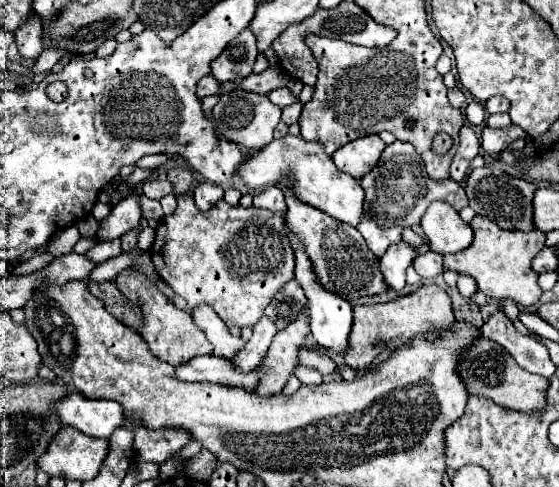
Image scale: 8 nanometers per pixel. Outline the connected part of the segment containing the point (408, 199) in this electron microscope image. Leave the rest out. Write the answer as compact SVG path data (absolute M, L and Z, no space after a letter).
M400 140L384 148L378 164L360 180L360 184L366 192L366 200L364 200L364 216L356 228L366 238L368 248L376 256L382 256L390 244L400 242L402 228L420 222L430 202L442 200L456 210L468 206L466 192L460 184L456 184L452 178L442 182L434 182L432 178L428 178L424 172L422 158L416 154L414 146Z

